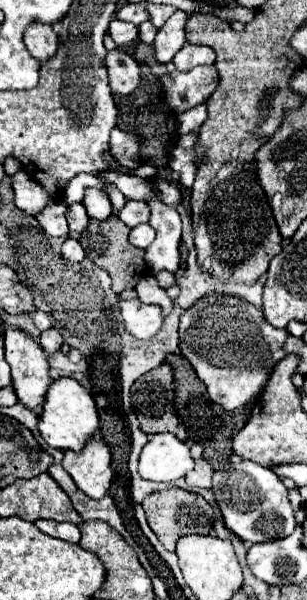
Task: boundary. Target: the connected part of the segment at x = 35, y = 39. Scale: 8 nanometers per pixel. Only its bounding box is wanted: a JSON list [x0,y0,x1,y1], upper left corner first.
[24,21,58,61]

